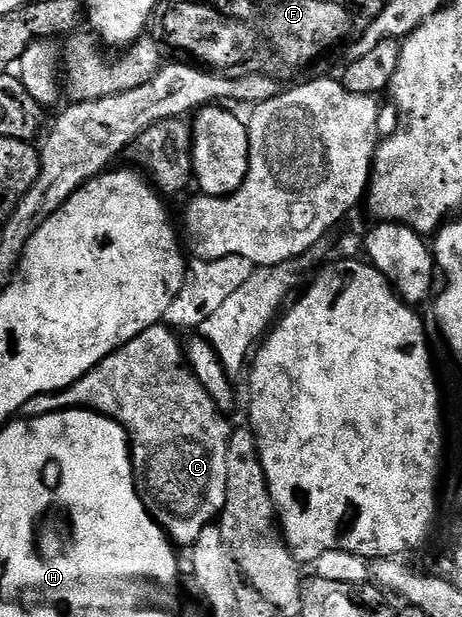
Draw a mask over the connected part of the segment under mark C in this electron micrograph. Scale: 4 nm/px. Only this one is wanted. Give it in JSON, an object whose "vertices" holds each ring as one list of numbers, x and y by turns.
{"vertices":[[165,324,147,328,139,336,108,354,99,365,91,368,91,372,87,372,66,390,40,394,27,400,20,413,27,418,38,418,44,414,54,414,57,410,80,408,115,419,129,438,133,475,137,478,137,490,141,493,143,504,178,547,189,548,195,540,199,540,199,532,203,532,203,528,214,525,225,506,231,425,221,415,222,407,193,374,186,351,177,343,176,336,178,337]]}

